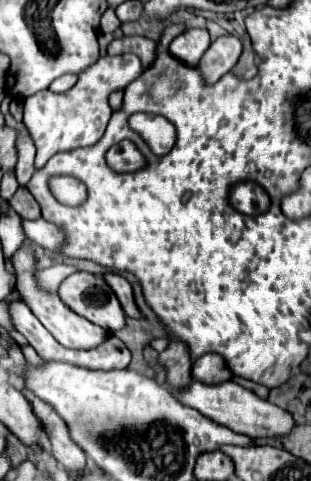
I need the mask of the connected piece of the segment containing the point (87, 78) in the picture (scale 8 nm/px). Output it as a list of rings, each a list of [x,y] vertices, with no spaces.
[[[125,53],[117,57],[105,55],[93,67],[83,71],[75,87],[71,87],[69,91],[61,95],[55,95],[51,91],[39,91],[27,97],[23,101],[23,123],[31,131],[33,143],[37,147],[35,169],[41,169],[55,153],[95,145],[103,137],[111,117],[111,107],[107,103],[109,93],[115,89],[125,89],[141,73],[143,73],[141,59],[135,57],[133,53]]]

